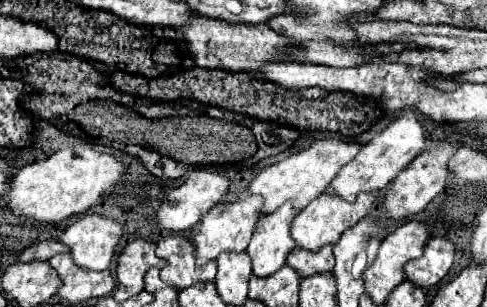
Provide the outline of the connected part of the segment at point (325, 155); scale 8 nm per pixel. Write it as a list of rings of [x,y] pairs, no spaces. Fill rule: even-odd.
[[[316,140],[310,148],[300,150],[292,156],[288,156],[282,162],[276,162],[262,172],[256,174],[256,178],[250,182],[248,190],[256,196],[264,198],[264,206],[260,210],[262,216],[272,214],[278,206],[282,206],[286,200],[292,202],[294,210],[306,208],[314,198],[318,198],[330,184],[330,180],[338,174],[338,170],[348,164],[354,154],[360,150],[358,144],[352,142],[340,142],[340,140]]]

